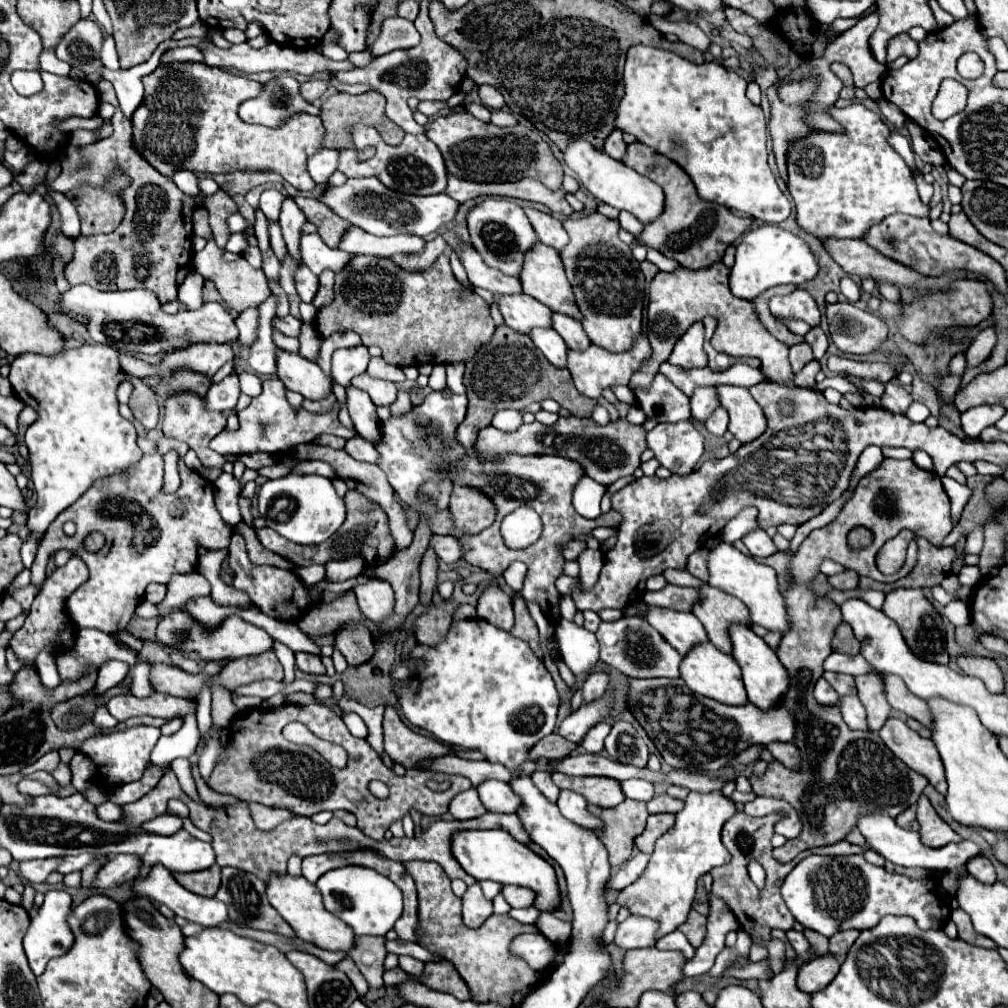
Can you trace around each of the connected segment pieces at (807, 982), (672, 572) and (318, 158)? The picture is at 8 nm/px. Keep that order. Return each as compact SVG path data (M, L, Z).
M817 957L797 971L797 987L801 991L821 991L833 981L839 971L839 961L835 957Z
M665 569L663 577L667 579L667 583L673 583L673 585L685 585L685 587L695 587L695 589L699 589L699 585L703 585L701 579L693 577L685 569Z
M323 149L309 159L307 167L309 167L309 175L313 177L313 181L317 185L325 185L329 177L333 175L333 171L337 171L337 165L339 165L339 153L331 149Z

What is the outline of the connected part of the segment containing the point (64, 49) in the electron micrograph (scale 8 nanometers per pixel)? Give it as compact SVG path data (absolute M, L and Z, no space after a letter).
M81 19L69 29L69 33L57 45L55 53L61 61L69 63L71 67L81 69L87 79L93 77L93 81L89 83L97 87L97 83L103 79L101 45L103 45L103 33L99 25L95 21Z

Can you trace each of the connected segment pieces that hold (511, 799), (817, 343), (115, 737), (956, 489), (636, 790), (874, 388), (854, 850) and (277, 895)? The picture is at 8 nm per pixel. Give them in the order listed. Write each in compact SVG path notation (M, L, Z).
M483 781L483 785L475 787L481 803L487 811L495 813L515 813L521 805L519 797L509 789L507 783L501 781Z
M813 327L805 335L805 341L811 345L815 359L821 359L825 355L825 351L827 351L827 335L821 331L821 327Z
M139 725L139 727L131 727L127 731L113 731L113 733L99 733L95 737L89 737L81 747L79 751L85 753L89 759L95 761L97 765L97 775L111 787L119 787L123 783L131 783L131 781L137 781L141 779L143 771L145 771L145 765L149 763L149 755L151 755L151 749L155 747L157 739L161 737L161 731L157 727L145 727L145 725Z
M943 477L941 481L943 481L943 487L945 487L945 491L947 491L949 499L951 499L951 517L953 517L953 525L955 525L959 521L959 517L961 517L961 511L963 511L967 499L971 497L971 489L967 485L957 483L951 477Z
M627 779L621 781L623 793L629 799L639 799L639 801L651 801L655 797L655 785L643 779Z
M849 377L853 383L857 383L857 385L861 385L863 389L867 389L871 395L877 395L877 397L881 397L883 393L885 393L885 385L883 383L877 383L877 381L861 381L861 379L857 379L857 377Z
M841 841L837 845L829 845L829 847L817 847L813 851L809 851L813 855L861 855L863 847L853 845L849 841Z
M291 875L271 877L271 881L267 883L267 897L269 897L269 903L279 911L279 915L295 929L299 939L313 943L321 949L335 949L345 953L351 951L355 935L351 933L351 929L347 929L347 925L343 925L343 921L327 913L327 909L323 907L319 889L311 885L305 877L291 877Z

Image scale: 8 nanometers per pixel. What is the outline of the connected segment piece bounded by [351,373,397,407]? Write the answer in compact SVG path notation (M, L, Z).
M361 373L361 375L353 377L351 385L365 391L365 393L369 393L371 401L377 407L389 407L397 399L397 385L395 383L383 381L383 379L373 379L367 373Z

